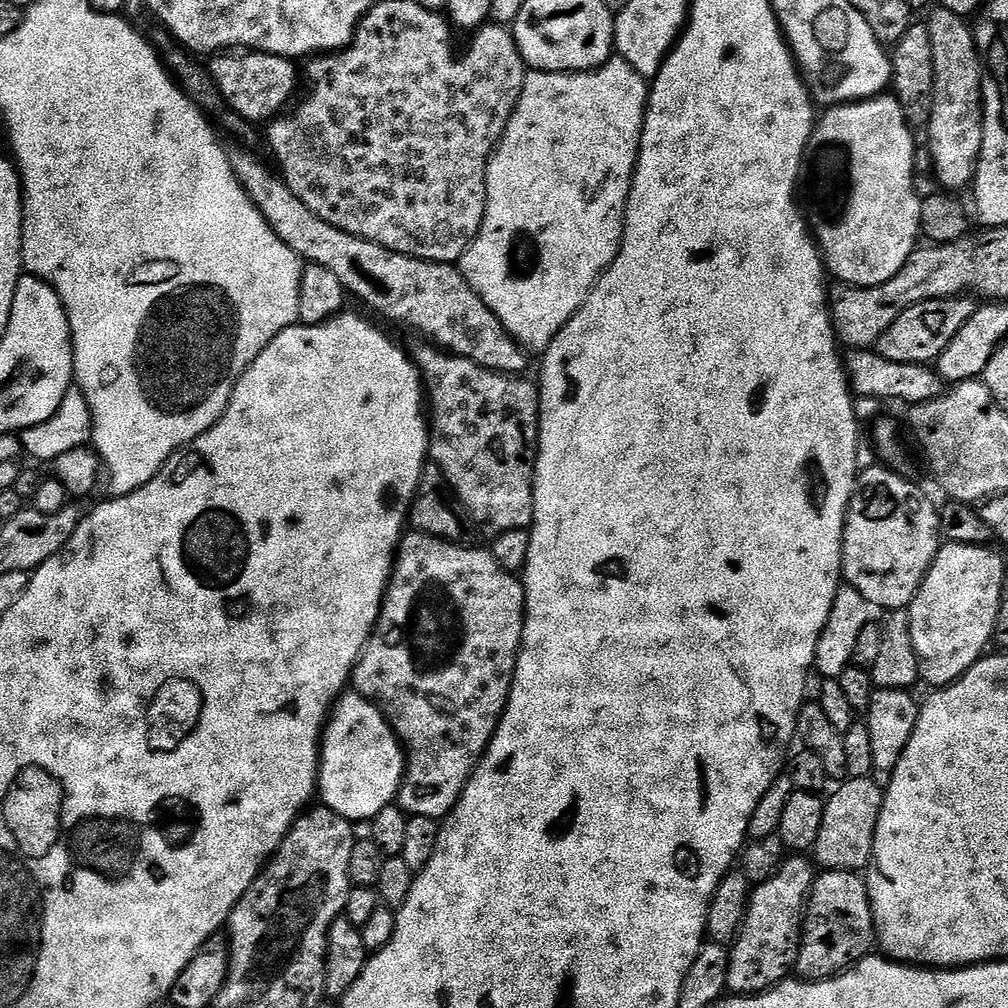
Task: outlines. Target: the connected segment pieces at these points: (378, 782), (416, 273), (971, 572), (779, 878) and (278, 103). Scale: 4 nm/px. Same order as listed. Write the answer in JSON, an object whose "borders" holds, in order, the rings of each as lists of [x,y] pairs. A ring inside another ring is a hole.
{"borders":[[[[348,690],[332,705],[331,713],[324,725],[320,745],[320,779],[318,796],[323,807],[334,810],[353,822],[371,822],[387,804],[399,797],[400,784],[406,771],[406,753],[388,720],[368,699],[355,690]]],[[[231,149],[230,166],[238,178],[238,182],[246,190],[246,194],[258,206],[258,210],[266,218],[268,225],[278,234],[294,254],[300,256],[301,261],[326,266],[326,270],[336,275],[338,282],[342,282],[345,293],[357,296],[364,304],[369,304],[376,312],[381,312],[388,320],[397,320],[416,332],[421,332],[421,337],[427,338],[441,350],[447,350],[454,356],[461,356],[472,360],[475,364],[482,365],[491,372],[502,372],[505,376],[520,376],[528,368],[529,353],[521,348],[518,341],[509,334],[498,322],[498,318],[482,302],[480,295],[466,282],[456,264],[439,264],[429,260],[419,260],[406,254],[398,254],[370,242],[366,238],[358,238],[354,234],[346,234],[338,230],[338,226],[330,226],[300,196],[294,195],[283,179],[271,167],[267,168],[252,152],[243,152],[242,149]]],[[[945,543],[941,547],[918,594],[906,609],[910,618],[910,638],[914,642],[923,683],[933,684],[931,687],[936,690],[946,688],[956,680],[961,680],[982,659],[989,651],[988,643],[993,643],[996,634],[1000,599],[1004,591],[1004,560],[992,546]]],[[[792,854],[769,880],[751,889],[744,926],[730,945],[728,954],[729,993],[757,996],[759,992],[766,992],[789,979],[800,953],[808,898],[812,895],[817,875],[817,869],[807,855]]],[[[225,50],[211,57],[210,75],[216,84],[216,91],[220,93],[220,99],[237,116],[249,122],[255,120],[271,121],[281,115],[289,107],[288,99],[296,92],[296,87],[302,84],[302,72],[296,69],[297,61],[286,56],[275,56],[265,52],[253,52],[251,50]]]]}

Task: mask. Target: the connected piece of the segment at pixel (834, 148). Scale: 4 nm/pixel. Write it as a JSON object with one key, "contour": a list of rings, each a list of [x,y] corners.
{"contour":[[[881,94],[872,96],[868,100],[856,100],[853,104],[837,104],[829,107],[828,112],[819,117],[816,127],[812,130],[812,136],[808,140],[808,148],[804,152],[804,163],[802,165],[802,176],[806,181],[808,179],[808,208],[812,211],[810,220],[811,227],[814,229],[814,239],[819,247],[820,254],[824,258],[824,267],[829,273],[832,272],[837,277],[839,283],[852,284],[855,288],[873,288],[882,286],[882,282],[890,282],[906,266],[910,254],[915,252],[918,247],[918,241],[921,239],[920,231],[920,201],[921,193],[916,193],[916,140],[913,129],[910,127],[902,106],[897,102],[895,95]]]}

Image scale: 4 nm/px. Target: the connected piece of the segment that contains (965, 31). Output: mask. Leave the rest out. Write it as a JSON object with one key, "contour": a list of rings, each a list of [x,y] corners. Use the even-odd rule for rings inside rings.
{"contour":[[[939,6],[933,7],[928,14],[926,23],[930,30],[930,44],[934,54],[934,98],[926,125],[928,152],[932,155],[932,164],[936,167],[937,178],[940,179],[939,187],[944,190],[956,190],[952,188],[964,188],[967,184],[969,187],[976,179],[976,163],[984,137],[984,70],[980,52],[976,49],[973,25],[968,25],[969,21],[965,17]]]}

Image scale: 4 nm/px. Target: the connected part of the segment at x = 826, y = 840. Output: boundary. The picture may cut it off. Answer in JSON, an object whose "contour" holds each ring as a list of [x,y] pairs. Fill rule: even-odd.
{"contour":[[[853,776],[837,788],[840,789],[832,797],[829,795],[824,805],[822,830],[818,830],[814,860],[821,869],[829,872],[860,874],[872,862],[874,834],[884,805],[885,789],[866,776]]]}

